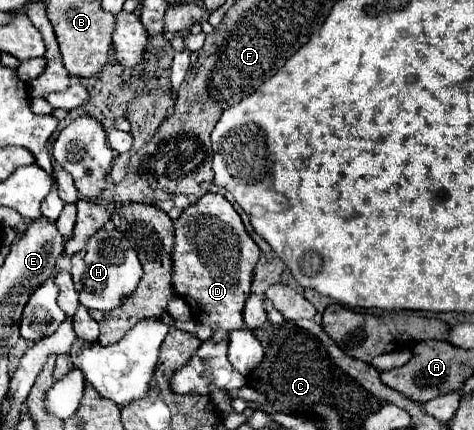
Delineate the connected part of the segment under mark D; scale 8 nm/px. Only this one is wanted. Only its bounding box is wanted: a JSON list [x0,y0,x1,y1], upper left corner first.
[171,195,261,341]

